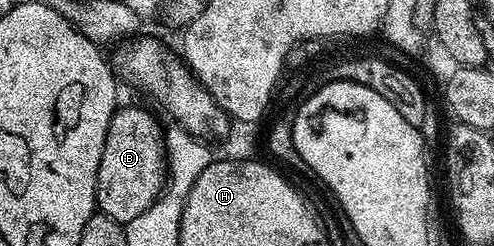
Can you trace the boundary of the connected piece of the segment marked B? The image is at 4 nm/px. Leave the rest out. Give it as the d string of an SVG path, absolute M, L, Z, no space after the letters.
M120 106L115 116L109 121L109 133L105 133L105 149L101 153L101 165L97 169L97 189L95 202L102 214L126 225L133 217L141 217L149 205L157 201L157 197L167 185L167 140L164 124L155 120L151 111L143 107Z

